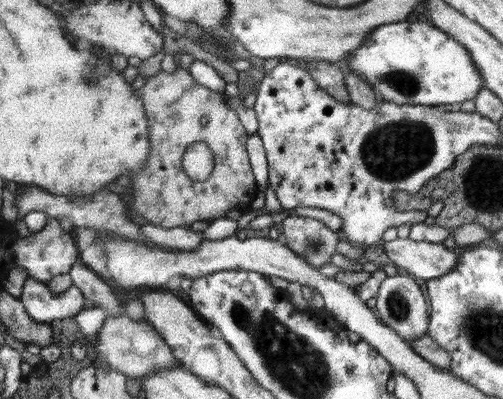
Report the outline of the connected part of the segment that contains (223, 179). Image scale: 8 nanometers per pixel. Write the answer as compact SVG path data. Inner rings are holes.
M178 66L172 73L161 70L154 76L146 77L144 85L136 90L136 96L144 104L150 146L146 165L137 174L129 174L132 185L132 202L129 206L132 206L132 213L138 220L162 228L201 227L224 217L230 210L243 210L250 206L259 192L246 150L248 134L236 112L226 105L223 92L200 86L192 78L189 69ZM194 142L205 142L213 154L213 170L204 181L192 180L183 170L184 153Z

